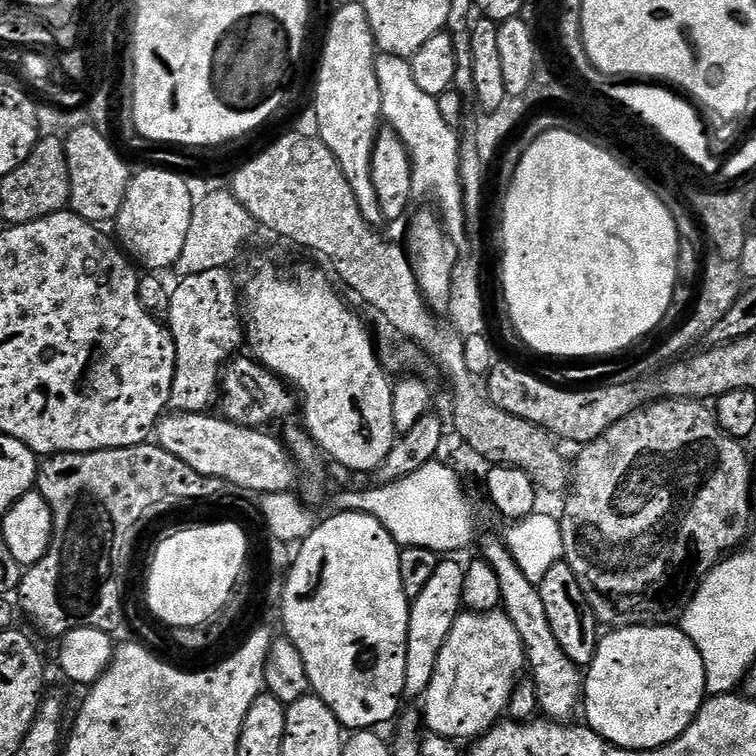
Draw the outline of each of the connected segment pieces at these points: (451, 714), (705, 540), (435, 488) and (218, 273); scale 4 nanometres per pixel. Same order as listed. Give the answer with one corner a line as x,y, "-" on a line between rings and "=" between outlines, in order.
503,610
461,611
440,655
436,676
422,697
423,727
431,735
447,740
475,741
501,723
525,672
524,643
=
661,398
612,426
594,443
583,445
579,449
580,457
576,464
574,460
574,475
567,493
568,501
564,504
564,516
559,517
560,529
564,542
564,560
584,583
584,591
595,597
592,609
601,625
618,629
633,628
636,624
672,626
683,621
684,612
695,598
701,582
714,570
716,564
735,553
749,539
748,523
752,520
752,464
748,461
748,452
744,447
741,441
722,430
715,411
707,403
=
433,462
422,466
422,470
414,470
414,474
406,474
406,478
395,480
393,484
380,484
376,488
368,488
365,492
342,492
334,500
334,508
342,512
365,512
374,518
378,518
378,522
382,522
382,526
386,526
388,533
395,538
397,544
401,548
409,548
410,546
422,546
426,550
434,550
441,554
460,554
463,548
468,548
476,540
476,512
472,509
472,504
468,501
468,496
464,493
464,484
460,481
460,476
448,464
440,464
441,462
=
220,268
190,274
179,281
170,298
166,327
176,351
176,377
171,407
177,412
208,412
222,396
222,373
246,340
242,296
236,293
231,271

